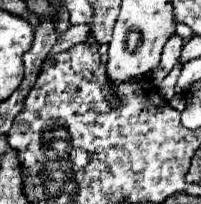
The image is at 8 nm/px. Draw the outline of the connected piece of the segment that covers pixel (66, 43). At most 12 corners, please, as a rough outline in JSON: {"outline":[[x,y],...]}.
{"outline":[[89,25],[69,27],[59,35],[48,57],[85,43],[91,35]]}

